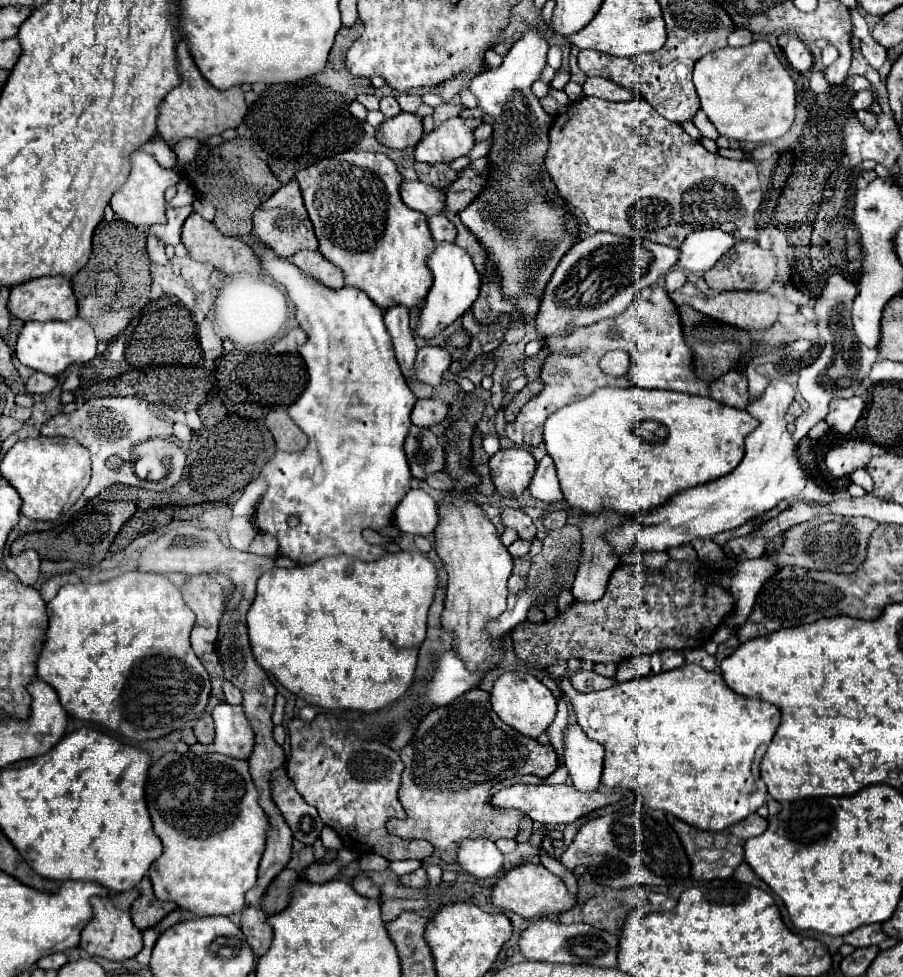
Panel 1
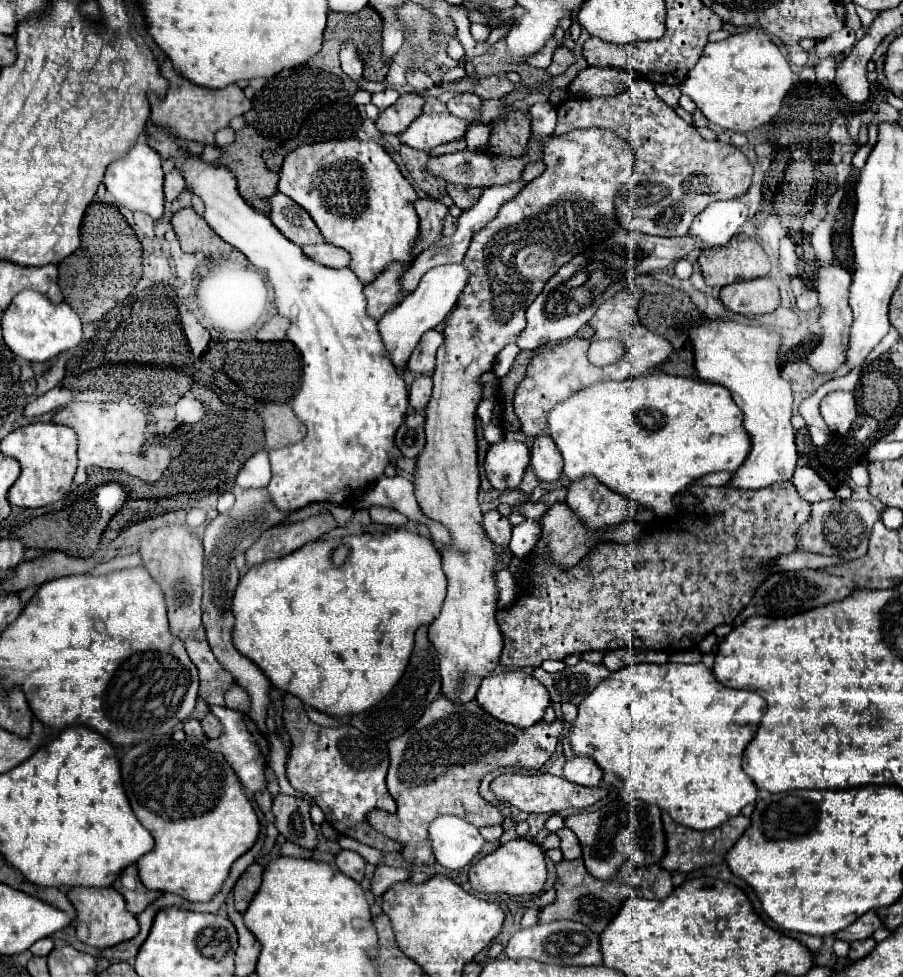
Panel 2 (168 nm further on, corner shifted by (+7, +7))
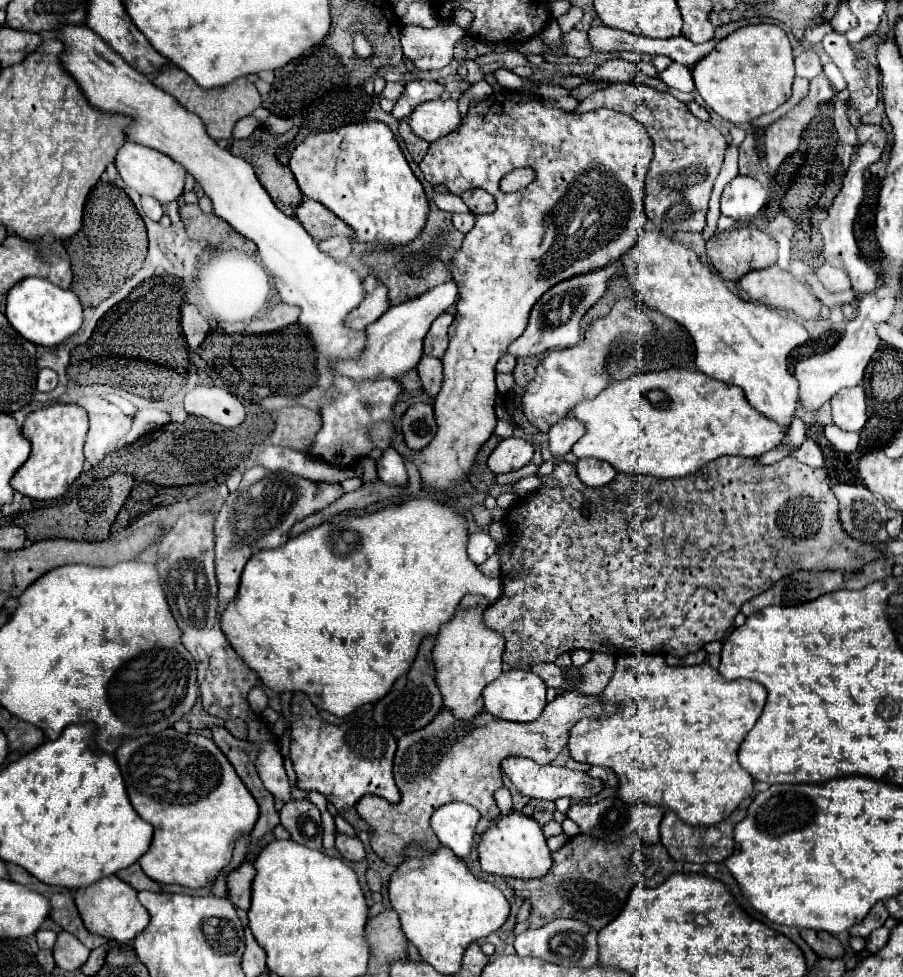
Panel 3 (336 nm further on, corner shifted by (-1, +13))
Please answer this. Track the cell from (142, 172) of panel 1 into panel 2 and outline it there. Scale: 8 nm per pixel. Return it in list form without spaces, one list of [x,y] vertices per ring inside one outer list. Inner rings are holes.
[[[138,141],[126,157],[116,159],[108,165],[108,171],[104,175],[108,193],[116,199],[118,205],[128,207],[130,211],[144,211],[152,219],[160,219],[164,213],[164,171],[160,161],[160,155],[150,145]]]

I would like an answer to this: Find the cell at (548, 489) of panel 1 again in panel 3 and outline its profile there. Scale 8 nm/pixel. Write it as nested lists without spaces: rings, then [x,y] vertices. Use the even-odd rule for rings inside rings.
[[[564,417],[548,431],[548,447],[554,459],[562,459],[566,453],[570,453],[576,439],[584,435],[584,427],[578,425],[574,417]]]

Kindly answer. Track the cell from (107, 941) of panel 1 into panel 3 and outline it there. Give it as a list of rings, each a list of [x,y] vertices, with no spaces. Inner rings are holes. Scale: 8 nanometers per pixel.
[[[116,875],[104,877],[100,881],[88,885],[86,889],[78,889],[74,899],[76,899],[76,907],[80,911],[80,917],[82,917],[84,925],[86,925],[86,929],[92,935],[100,935],[100,937],[118,941],[122,945],[128,943],[130,939],[138,937],[144,931],[144,927],[148,925],[148,921],[150,921],[150,915],[140,905],[136,891],[128,883],[120,881]]]

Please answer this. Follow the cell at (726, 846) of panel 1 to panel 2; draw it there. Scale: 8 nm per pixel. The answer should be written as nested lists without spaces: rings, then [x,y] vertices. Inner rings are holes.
[[[662,813],[662,823],[664,823],[664,833],[666,833],[666,853],[660,865],[668,871],[694,871],[694,869],[708,867],[708,865],[720,865],[724,861],[726,851],[736,843],[736,839],[750,825],[750,819],[744,815],[736,815],[728,819],[724,825],[710,829],[710,831],[694,831],[694,829],[682,827],[676,821],[672,821],[668,813]]]

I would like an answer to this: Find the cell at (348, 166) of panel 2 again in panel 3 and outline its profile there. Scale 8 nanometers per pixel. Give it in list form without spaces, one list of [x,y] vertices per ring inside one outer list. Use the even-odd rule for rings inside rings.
[[[378,121],[346,125],[344,129],[334,129],[328,133],[308,135],[290,157],[290,169],[304,197],[322,203],[338,219],[342,219],[354,231],[354,239],[360,243],[380,243],[382,247],[410,245],[424,229],[430,205],[426,193],[412,173],[394,133],[388,125]]]

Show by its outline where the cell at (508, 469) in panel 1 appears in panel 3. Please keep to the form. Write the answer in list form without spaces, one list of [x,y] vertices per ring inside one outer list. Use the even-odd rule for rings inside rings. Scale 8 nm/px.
[[[508,437],[502,439],[500,445],[492,451],[492,455],[488,457],[488,467],[494,475],[510,473],[528,465],[532,455],[534,455],[534,447],[526,439]]]

